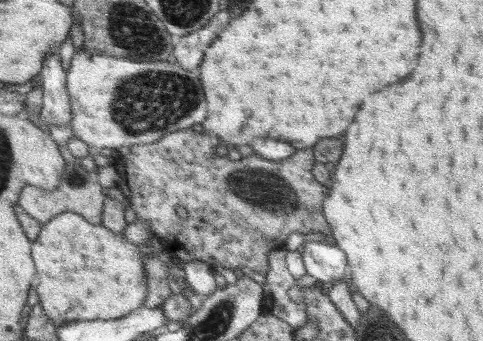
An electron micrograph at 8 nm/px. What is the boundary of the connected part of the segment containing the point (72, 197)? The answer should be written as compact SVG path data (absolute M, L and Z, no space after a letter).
M68 164L61 176L61 183L54 190L43 190L35 186L25 186L22 189L21 197L18 198L18 205L21 206L34 220L42 224L49 222L51 218L67 212L75 212L82 215L92 224L100 224L101 211L103 211L104 187L97 185L97 181L89 172L83 169L81 164Z

